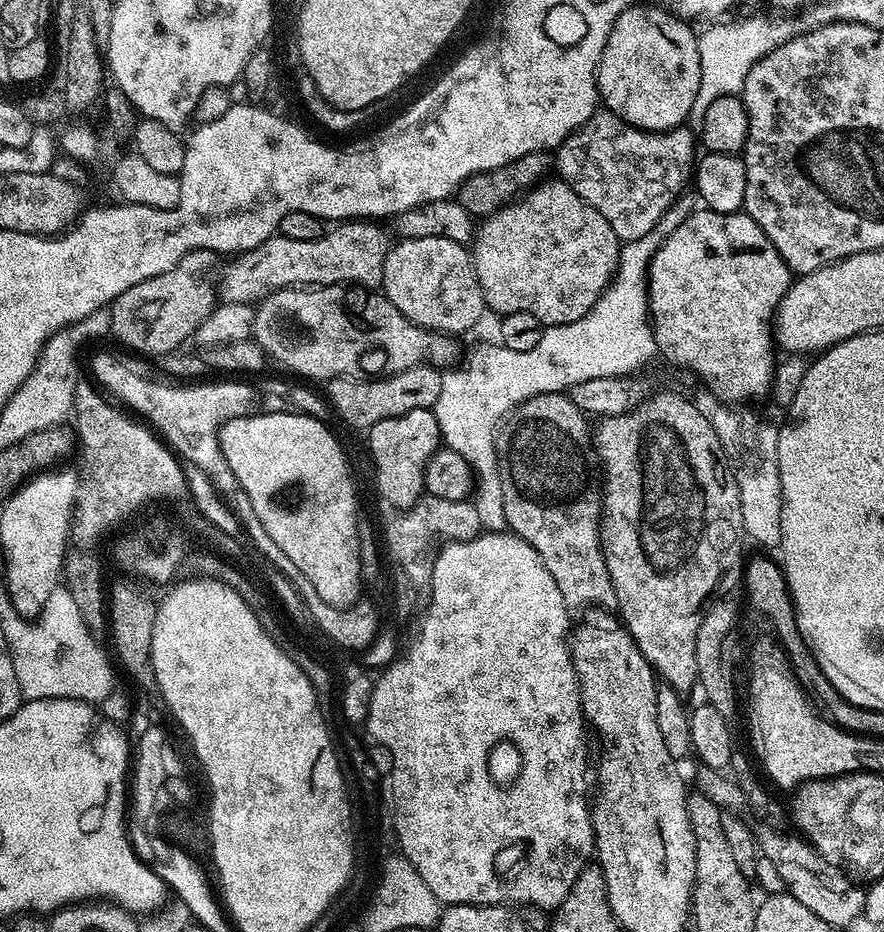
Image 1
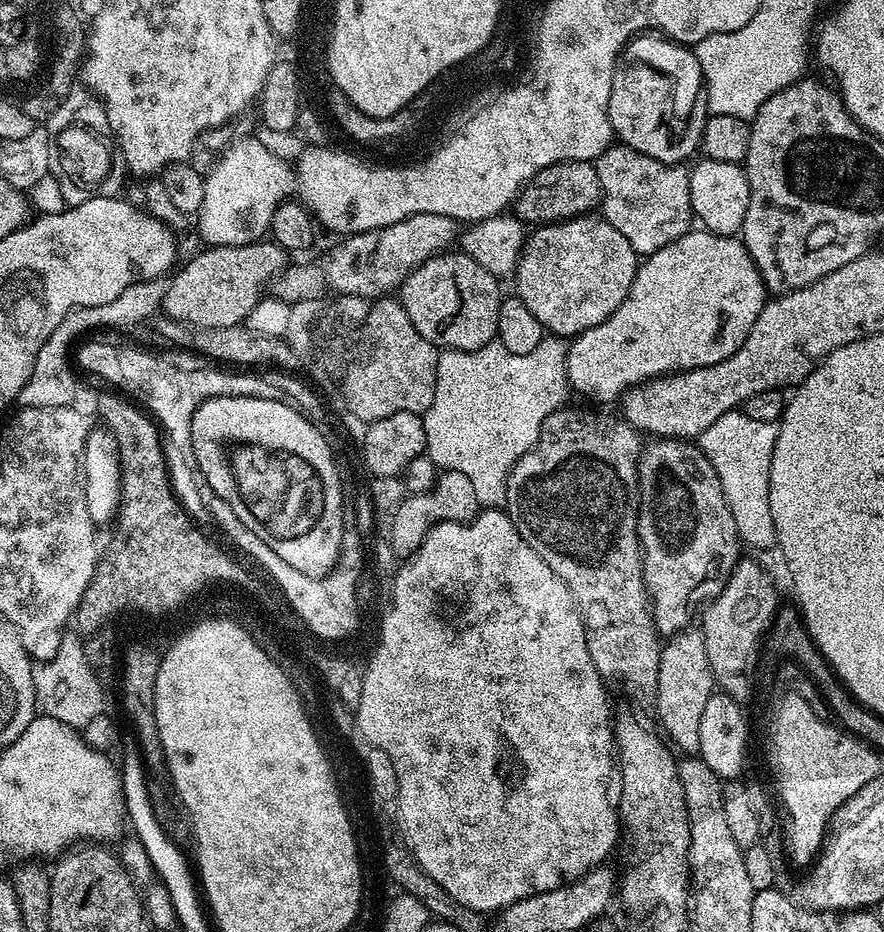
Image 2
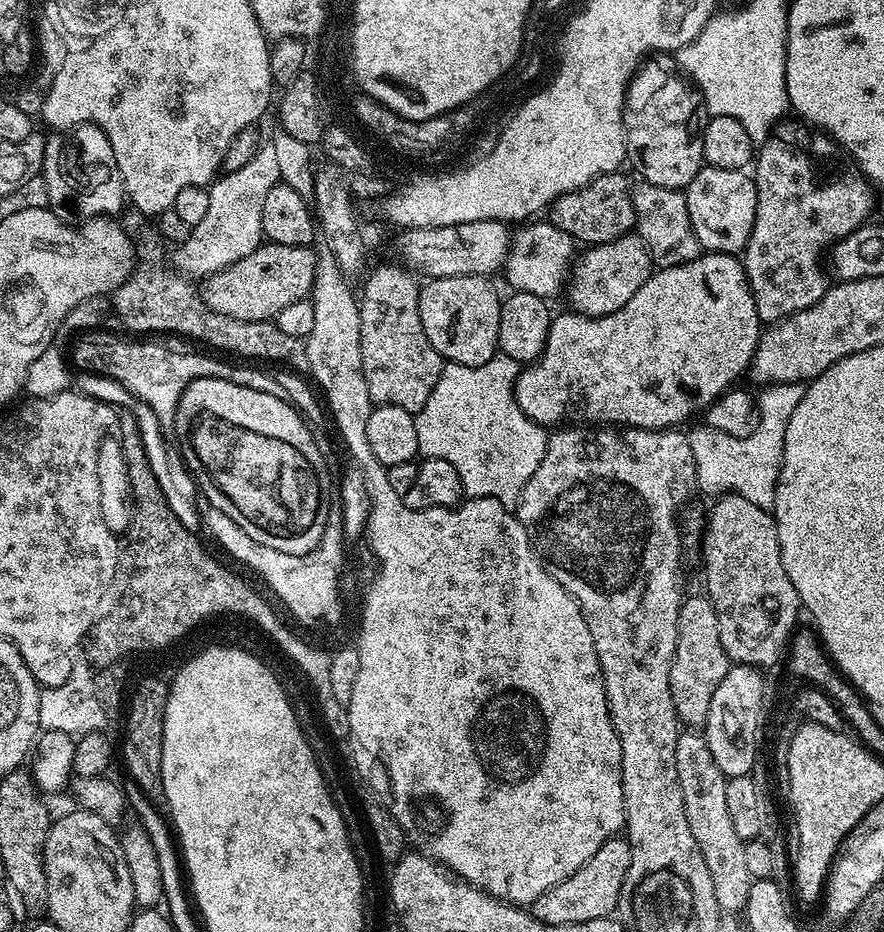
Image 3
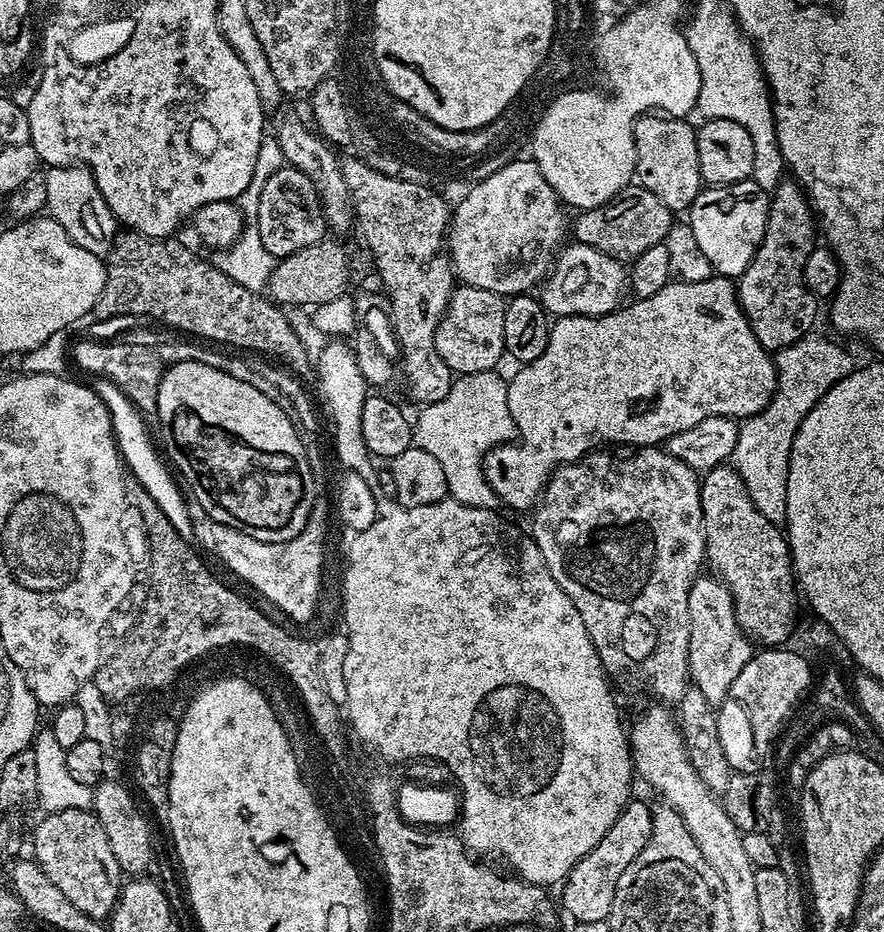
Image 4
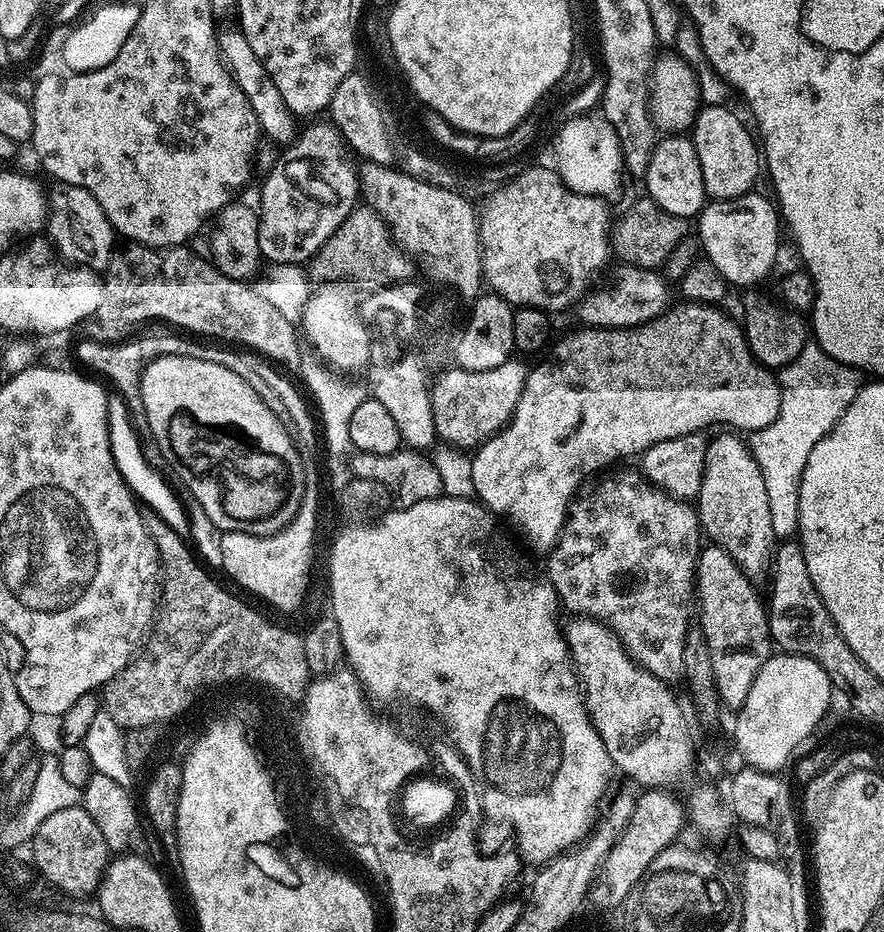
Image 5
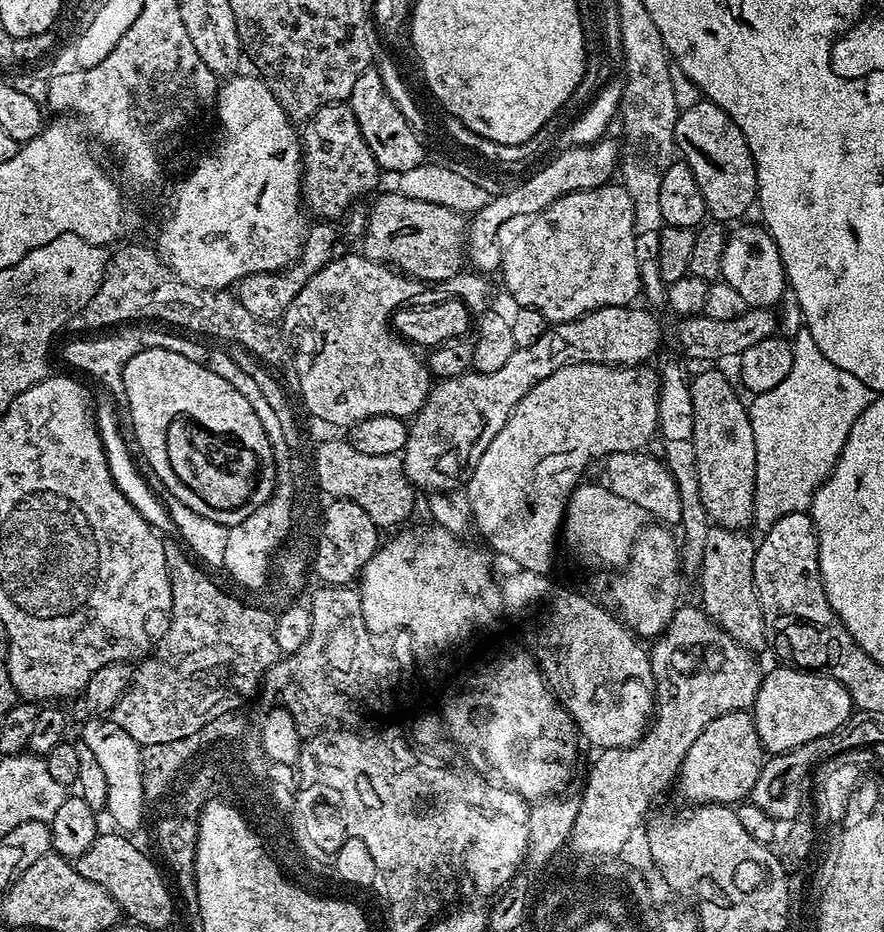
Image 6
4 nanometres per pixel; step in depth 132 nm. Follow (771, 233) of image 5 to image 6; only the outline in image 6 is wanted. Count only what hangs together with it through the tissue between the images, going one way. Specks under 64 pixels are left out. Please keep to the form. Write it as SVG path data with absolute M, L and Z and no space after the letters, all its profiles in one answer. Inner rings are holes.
M741 223L741 228L733 227L728 233L726 250L722 254L722 279L742 298L750 308L772 308L784 296L786 292L786 277L784 275L784 263L778 254L778 246L767 228L752 224Z

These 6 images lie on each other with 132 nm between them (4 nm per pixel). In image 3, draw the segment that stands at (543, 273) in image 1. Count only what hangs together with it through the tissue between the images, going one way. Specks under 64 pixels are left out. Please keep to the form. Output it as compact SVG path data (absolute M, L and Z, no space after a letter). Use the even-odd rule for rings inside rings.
M635 234L620 236L608 244L594 244L585 247L573 263L570 273L570 292L572 288L571 311L581 316L605 316L622 310L636 291L651 278L654 261L642 238Z

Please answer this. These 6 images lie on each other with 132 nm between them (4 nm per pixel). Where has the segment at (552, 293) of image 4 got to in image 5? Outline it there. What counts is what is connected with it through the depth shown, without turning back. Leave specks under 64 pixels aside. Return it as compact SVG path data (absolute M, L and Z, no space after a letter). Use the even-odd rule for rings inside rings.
M624 266L621 269L616 276L616 285L609 292L593 291L579 301L581 325L589 328L637 328L638 325L650 322L655 316L661 316L668 311L670 284L659 271L631 266Z

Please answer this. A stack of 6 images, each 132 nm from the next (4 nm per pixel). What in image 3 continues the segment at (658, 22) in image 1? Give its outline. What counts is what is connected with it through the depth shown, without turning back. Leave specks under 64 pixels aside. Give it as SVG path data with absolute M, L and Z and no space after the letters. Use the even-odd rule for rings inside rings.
M652 58L641 63L628 84L628 93L624 95L624 141L628 151L626 160L629 165L632 163L633 170L640 175L639 179L643 183L684 190L694 174L705 167L702 150L704 129L700 120L702 101L699 91L679 71L671 72L666 65L656 60L659 59Z

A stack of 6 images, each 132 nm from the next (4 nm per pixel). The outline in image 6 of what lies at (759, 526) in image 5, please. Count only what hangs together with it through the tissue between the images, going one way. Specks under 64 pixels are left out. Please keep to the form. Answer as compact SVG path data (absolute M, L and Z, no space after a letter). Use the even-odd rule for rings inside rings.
M708 366L705 372L700 372L690 380L690 398L693 399L693 434L691 436L692 445L694 446L694 454L698 458L698 490L702 490L702 506L706 506L706 514L709 521L713 525L721 528L731 528L733 530L744 530L753 523L754 520L754 502L756 501L756 451L754 450L754 430L750 426L750 418L745 401L740 401L741 393L738 391L737 385L728 381L728 376L724 372L719 372L719 367Z

